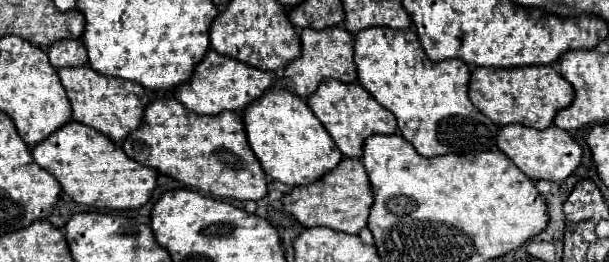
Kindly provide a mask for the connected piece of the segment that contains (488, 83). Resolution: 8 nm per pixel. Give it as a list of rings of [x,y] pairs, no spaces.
[[[524,66],[514,68],[473,68],[469,80],[471,102],[497,126],[523,124],[523,126],[549,128],[555,114],[567,108],[573,100],[571,84],[553,66]]]

